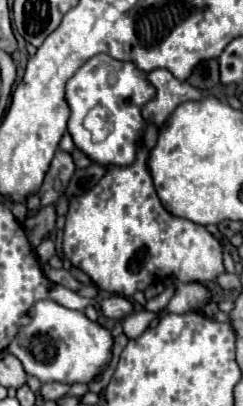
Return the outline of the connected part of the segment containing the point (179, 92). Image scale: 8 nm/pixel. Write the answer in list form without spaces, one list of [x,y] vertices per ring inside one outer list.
[[[166,69],[148,73],[148,79],[156,87],[156,97],[144,107],[142,115],[152,125],[162,125],[178,105],[186,101],[198,101],[202,97],[196,87],[172,77],[172,73],[168,73]]]

